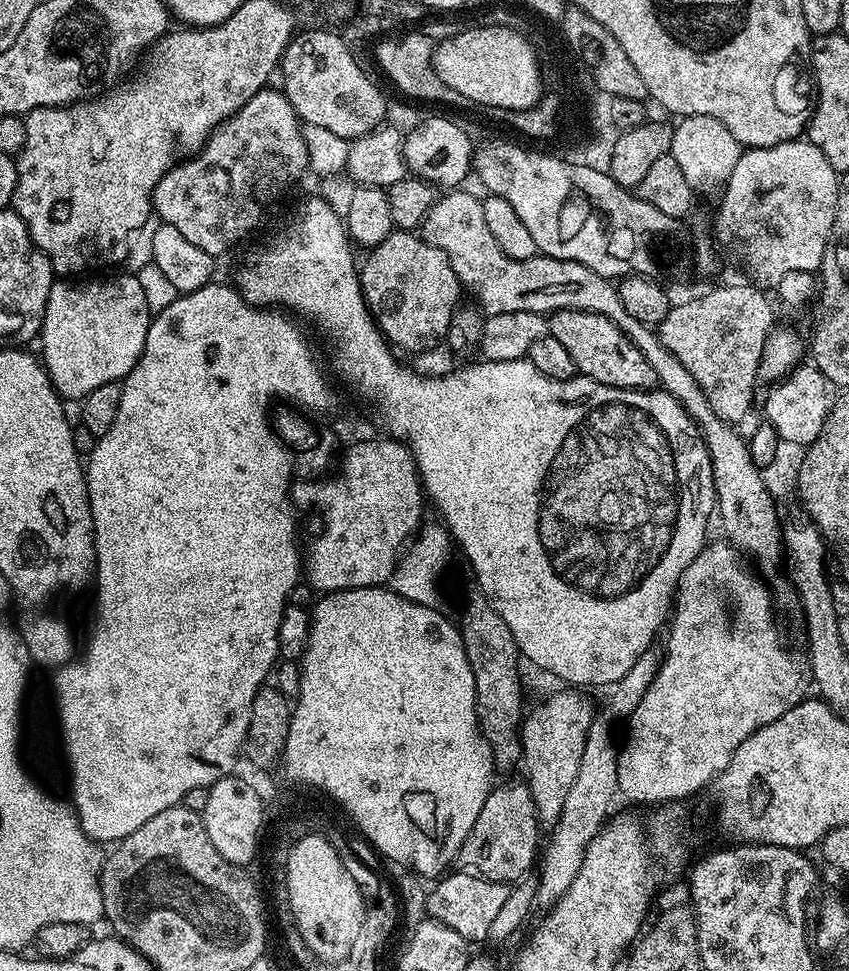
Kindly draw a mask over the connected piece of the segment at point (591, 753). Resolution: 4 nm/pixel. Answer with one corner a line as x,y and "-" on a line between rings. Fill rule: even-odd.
659,651
643,652
638,662
630,666
630,671
617,684
607,689
608,705
604,708
604,716
598,714
592,719
592,725
586,734
578,776
564,800
560,816
551,829
553,832
550,842
547,841
542,850
539,865
541,874
536,878
536,902
539,907
541,905
542,908
552,907
570,888
585,856
585,846
594,839
607,821
610,814
608,812
619,791
617,786
619,743
618,736
616,740
616,728
612,725
612,720
627,721
638,706
638,702
642,702
642,694
650,690
650,682
654,682
661,663
662,656

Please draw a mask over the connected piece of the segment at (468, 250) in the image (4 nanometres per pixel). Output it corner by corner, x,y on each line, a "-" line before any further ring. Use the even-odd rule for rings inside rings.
445,191
426,214
418,232
426,242
430,242
430,246
438,246
438,250
450,258
450,266
454,266
454,274
461,285
476,295
475,303
481,313
489,317
515,312
551,314
562,310
586,310
613,320
630,338
633,346
642,350
642,358
650,362
657,385
669,392
696,423
696,429
708,447
714,505
720,511
720,524
728,535
725,536
727,543
740,549
765,577
774,575
785,555
784,535
780,529
782,512
776,509
776,500
760,477
763,476
761,469
756,468
751,460
749,441
744,436
740,437
733,425
714,414
704,391
698,382
694,382
694,376
686,370
686,366
682,366
682,362
678,362
678,358
674,358
674,354
670,354
670,350
666,350
666,346
662,346
659,335
649,325
626,314
620,289
609,277
594,274
594,270
578,262
559,260
553,256
540,254
534,262
525,262
502,254
502,246
494,242
494,234
490,234
490,229
486,227
481,197
464,191

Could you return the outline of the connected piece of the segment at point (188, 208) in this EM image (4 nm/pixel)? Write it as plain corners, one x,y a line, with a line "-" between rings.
265,90
254,94
254,98
250,98
250,102
246,102
246,106
242,106
229,120
217,126
199,152
189,155
187,158
181,159
179,162
173,164
170,171
158,182
158,186
152,195
152,206
155,215
159,216
163,223
174,226
174,230
179,230
187,240
194,242
194,246
199,246
201,250
206,250
206,254
210,254
214,258
220,258
223,252
230,251
243,236
250,235
263,222
264,215
268,212
268,207
283,192
290,191
303,178
304,172
307,173
309,171
307,146
304,141
304,128
302,127
300,116
296,113
294,106
288,101
283,91
272,91

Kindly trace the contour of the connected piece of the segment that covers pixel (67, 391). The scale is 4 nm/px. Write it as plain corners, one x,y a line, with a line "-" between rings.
136,274
116,276
113,280
92,280
89,284
76,282
56,282
46,298
44,324
38,333
38,344
44,347
42,363
56,387
56,395
65,401
79,402
90,390
106,386
106,382
120,382
134,370
142,350
146,346
146,334
150,323
150,313
146,297
139,285

